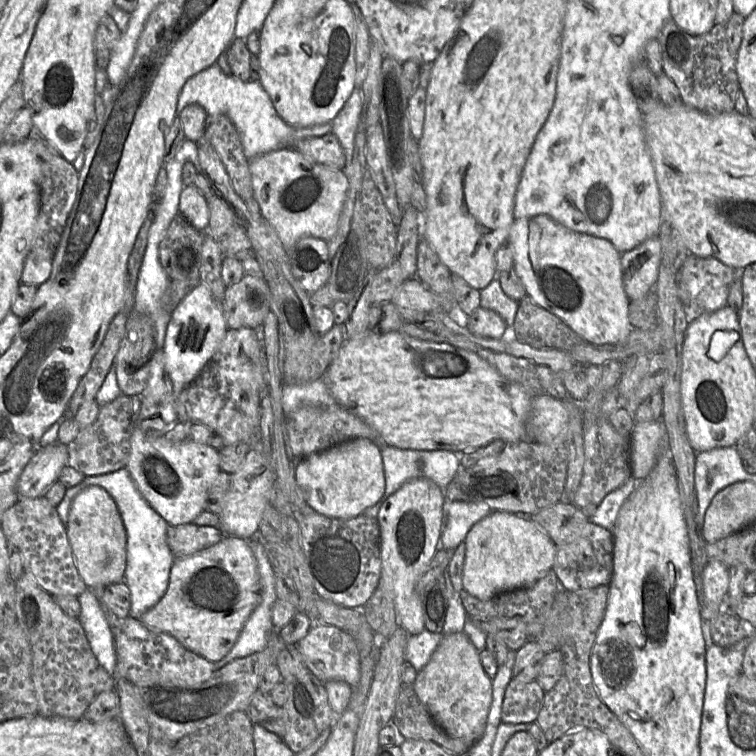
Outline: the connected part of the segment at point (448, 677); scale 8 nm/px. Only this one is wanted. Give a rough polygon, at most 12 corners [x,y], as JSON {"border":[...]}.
{"border":[[464,631],[444,635],[414,689],[447,734],[482,737],[492,679]]}

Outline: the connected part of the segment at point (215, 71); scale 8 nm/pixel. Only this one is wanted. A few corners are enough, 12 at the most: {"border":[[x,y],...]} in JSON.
{"border":[[216,64],[186,81],[187,105],[225,114],[248,159],[331,133],[287,124],[260,83]]}

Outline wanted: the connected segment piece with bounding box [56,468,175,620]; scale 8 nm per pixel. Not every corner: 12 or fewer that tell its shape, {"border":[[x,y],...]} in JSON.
{"border":[[130,472],[85,476],[56,507],[65,527],[75,496],[106,490],[127,536],[130,616],[160,601],[175,559],[168,523]]}

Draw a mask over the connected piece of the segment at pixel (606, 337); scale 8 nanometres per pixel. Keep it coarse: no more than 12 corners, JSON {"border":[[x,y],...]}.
{"border":[[546,215],[507,232],[537,305],[590,344],[633,330],[621,253]]}

